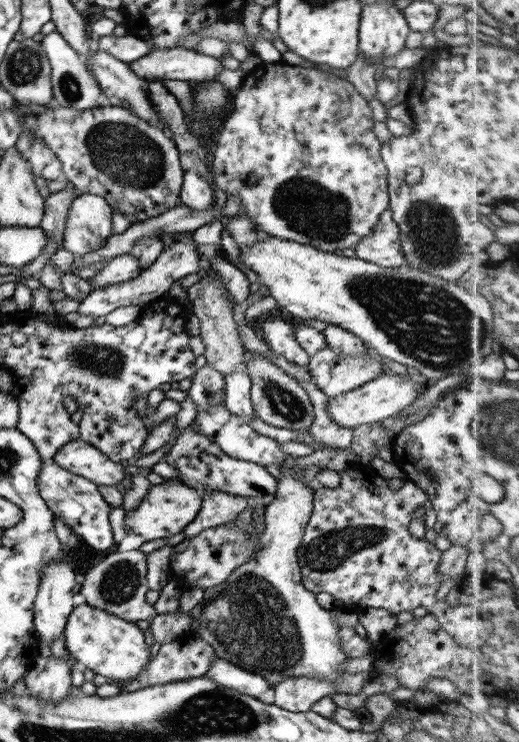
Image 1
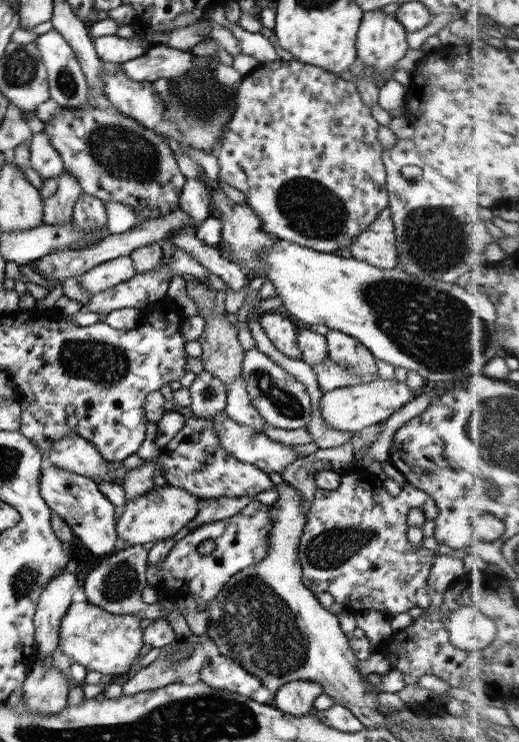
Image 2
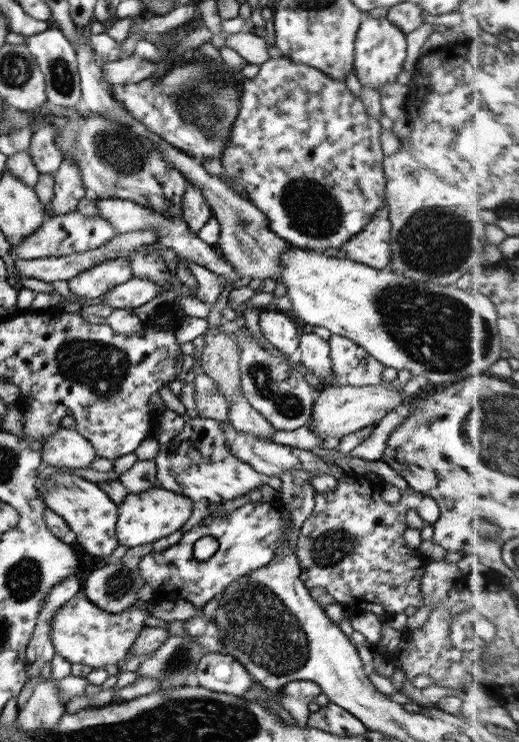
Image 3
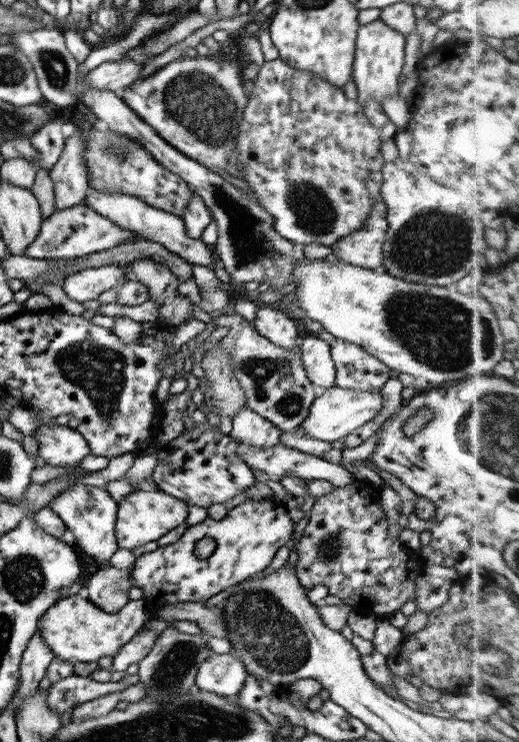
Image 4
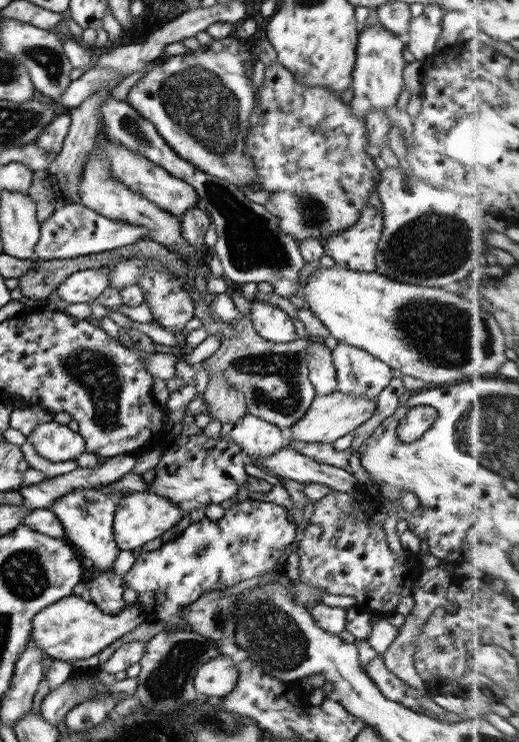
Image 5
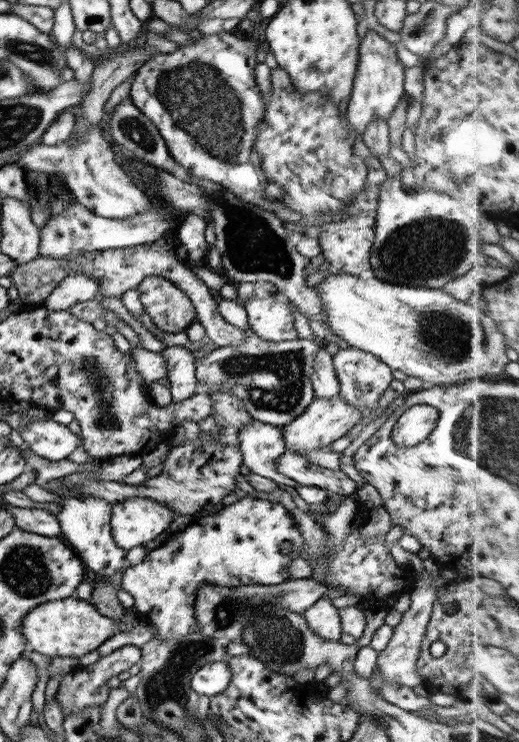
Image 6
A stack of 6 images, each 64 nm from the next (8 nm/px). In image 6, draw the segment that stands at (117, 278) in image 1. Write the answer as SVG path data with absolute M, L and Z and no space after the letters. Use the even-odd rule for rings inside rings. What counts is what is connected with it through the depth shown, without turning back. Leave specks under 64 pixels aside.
M68 274L41 303L51 312L68 311L71 306L96 298L98 282L84 274Z

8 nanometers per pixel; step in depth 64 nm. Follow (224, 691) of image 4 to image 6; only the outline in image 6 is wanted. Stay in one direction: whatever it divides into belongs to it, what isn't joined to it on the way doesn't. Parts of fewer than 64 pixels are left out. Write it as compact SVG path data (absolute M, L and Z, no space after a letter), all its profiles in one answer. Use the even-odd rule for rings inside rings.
M226 660L211 661L201 665L191 676L189 686L199 696L215 696L223 692L229 684L231 669Z

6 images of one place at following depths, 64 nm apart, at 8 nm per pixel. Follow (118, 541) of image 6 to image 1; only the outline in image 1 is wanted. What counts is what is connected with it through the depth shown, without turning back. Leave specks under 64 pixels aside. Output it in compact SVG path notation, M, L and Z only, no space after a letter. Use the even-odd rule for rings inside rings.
M175 478L165 479L163 483L151 485L141 502L137 504L137 508L124 516L123 529L125 529L125 534L136 534L141 536L144 541L169 537L181 532L189 522L195 519L200 504L201 497L195 489L183 485Z

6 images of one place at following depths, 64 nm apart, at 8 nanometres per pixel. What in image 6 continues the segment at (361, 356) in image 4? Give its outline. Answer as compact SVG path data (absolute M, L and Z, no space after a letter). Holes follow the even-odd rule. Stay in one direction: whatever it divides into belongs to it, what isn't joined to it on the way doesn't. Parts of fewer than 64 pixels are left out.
M339 347L332 356L332 366L335 370L339 395L341 395L349 405L353 405L353 407L357 407L357 409L361 411L361 420L349 428L347 432L350 440L352 440L361 428L368 424L371 415L373 415L373 409L377 407L379 395L388 388L389 383L393 380L391 370L372 354L353 347Z

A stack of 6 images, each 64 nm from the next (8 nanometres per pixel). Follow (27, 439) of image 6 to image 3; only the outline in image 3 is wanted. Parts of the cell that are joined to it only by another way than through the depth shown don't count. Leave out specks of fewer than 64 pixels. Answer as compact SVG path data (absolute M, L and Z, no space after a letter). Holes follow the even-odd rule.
M59 428L42 441L40 457L43 465L71 470L87 470L95 460L93 447L75 429Z

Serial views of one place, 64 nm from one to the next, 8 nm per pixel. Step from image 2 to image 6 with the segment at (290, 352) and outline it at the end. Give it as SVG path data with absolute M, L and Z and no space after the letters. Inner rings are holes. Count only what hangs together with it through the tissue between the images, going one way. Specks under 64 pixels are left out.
M275 293L274 295L269 294L265 296L265 298L257 298L256 296L252 296L247 300L244 304L244 310L246 313L246 320L248 323L248 328L257 335L257 337L262 338L266 341L271 342L283 342L283 341L290 341L291 339L297 339L297 332L294 328L293 323L293 316L287 307L288 303L287 300L283 299L279 294Z

